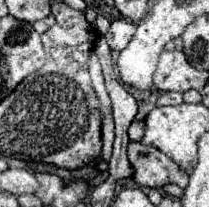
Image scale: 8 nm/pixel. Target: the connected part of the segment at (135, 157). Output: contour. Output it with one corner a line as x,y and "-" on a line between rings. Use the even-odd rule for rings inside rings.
130,142
128,162
134,168
132,180
144,188
162,188
168,182
178,184
182,190
188,186
188,174
154,146

